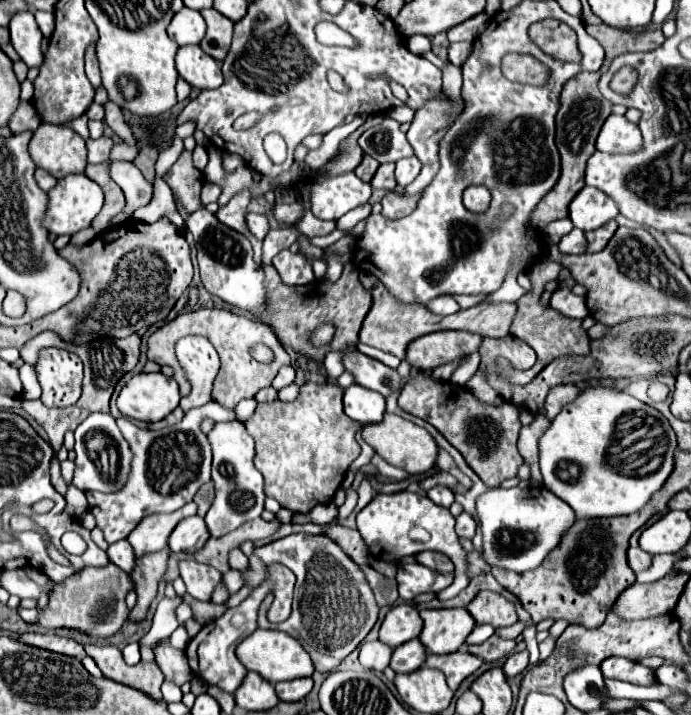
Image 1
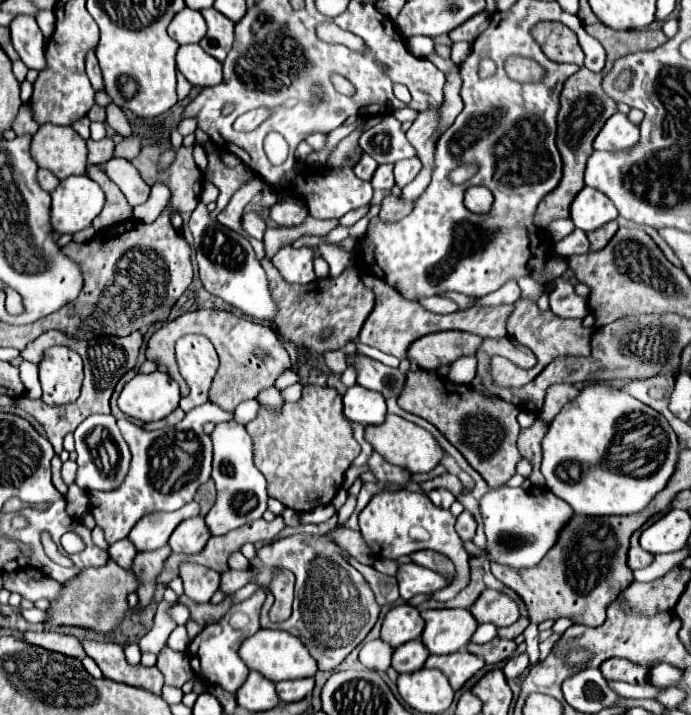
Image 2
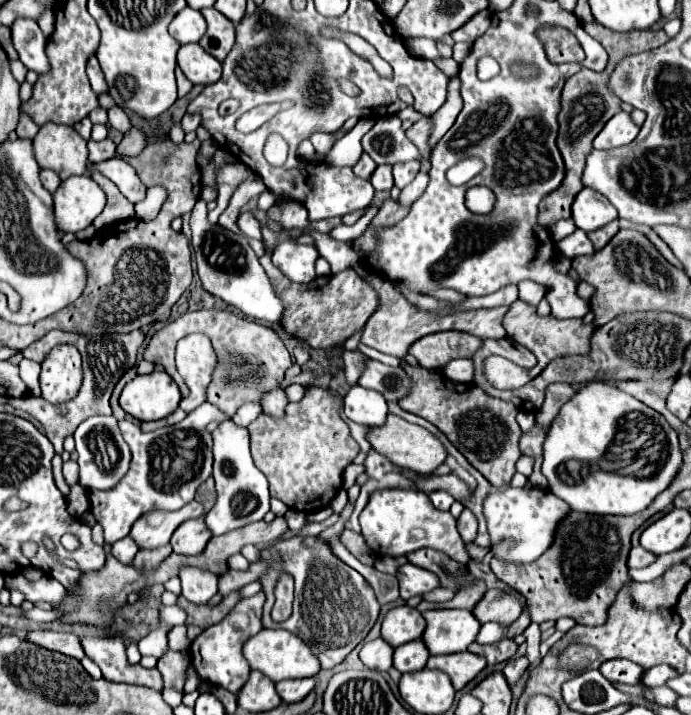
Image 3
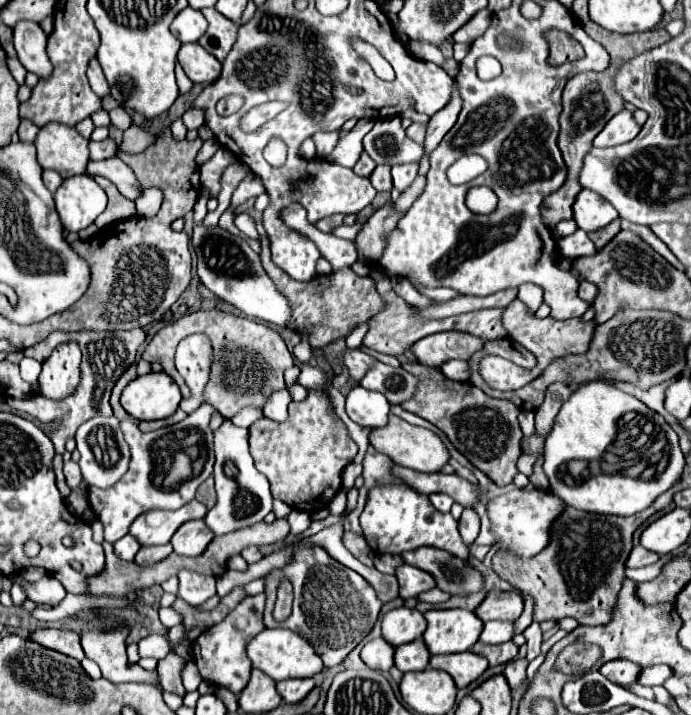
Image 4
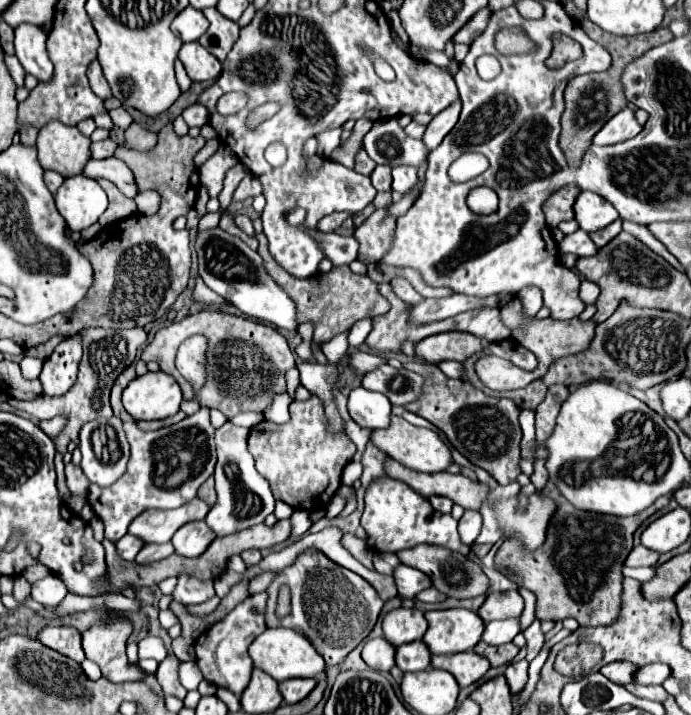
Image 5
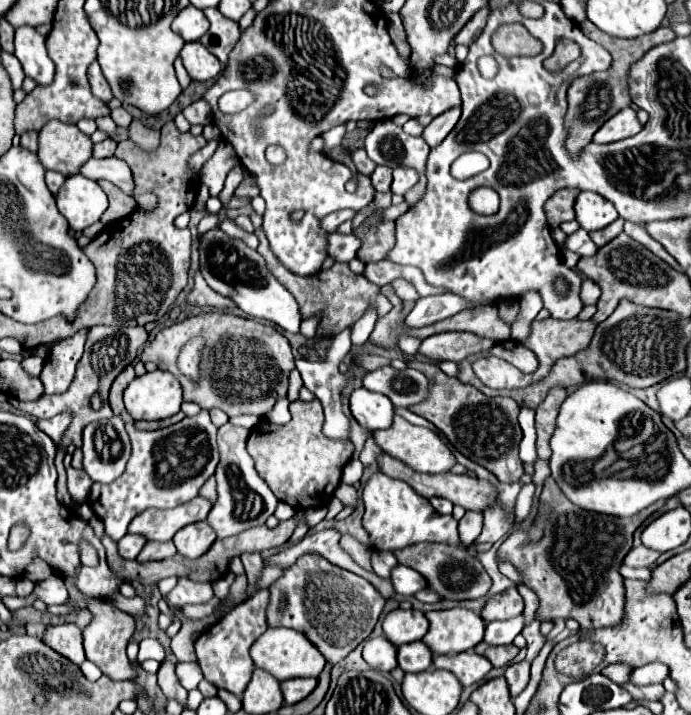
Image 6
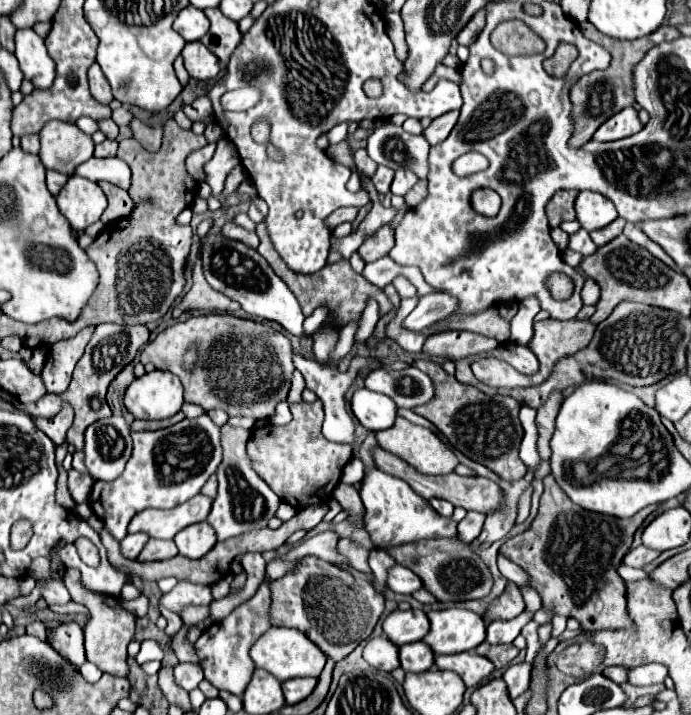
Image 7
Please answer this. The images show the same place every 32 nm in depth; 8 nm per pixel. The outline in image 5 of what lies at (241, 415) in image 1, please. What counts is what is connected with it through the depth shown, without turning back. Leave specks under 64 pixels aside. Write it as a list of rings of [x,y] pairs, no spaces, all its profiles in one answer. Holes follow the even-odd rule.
[[[240,412],[238,416],[234,416],[230,422],[236,426],[244,426],[244,428],[252,428],[256,422],[260,422],[264,416],[262,412]]]

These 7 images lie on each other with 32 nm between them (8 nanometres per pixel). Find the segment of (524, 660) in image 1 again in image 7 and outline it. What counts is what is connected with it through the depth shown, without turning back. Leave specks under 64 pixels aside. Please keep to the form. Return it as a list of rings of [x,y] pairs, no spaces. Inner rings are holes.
[[[522,662],[522,664],[512,664],[506,668],[504,672],[504,680],[508,684],[508,694],[510,698],[518,698],[530,684],[530,664]]]

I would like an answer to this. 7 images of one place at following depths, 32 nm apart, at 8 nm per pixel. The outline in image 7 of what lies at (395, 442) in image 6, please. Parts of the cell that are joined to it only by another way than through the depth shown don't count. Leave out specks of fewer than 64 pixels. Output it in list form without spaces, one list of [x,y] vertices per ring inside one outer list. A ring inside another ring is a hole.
[[[402,416],[396,418],[396,422],[394,422],[392,428],[376,432],[376,440],[378,440],[378,446],[382,450],[386,450],[386,452],[390,452],[390,454],[394,454],[398,458],[402,458],[410,466],[416,466],[418,472],[422,472],[422,474],[434,474],[434,476],[450,474],[458,466],[458,458],[454,456],[454,452],[432,430],[416,426],[416,424],[408,422],[408,420],[404,420]]]

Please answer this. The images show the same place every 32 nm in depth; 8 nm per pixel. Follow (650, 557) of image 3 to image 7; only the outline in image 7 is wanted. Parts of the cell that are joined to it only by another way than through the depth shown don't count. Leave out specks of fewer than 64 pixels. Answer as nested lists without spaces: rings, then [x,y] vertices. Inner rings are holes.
[[[640,544],[638,548],[632,548],[632,550],[624,556],[624,564],[626,564],[626,566],[634,566],[634,568],[644,568],[644,566],[650,564],[652,560],[656,560],[658,554],[660,554],[660,552],[650,550],[650,548],[646,548],[646,546]]]

